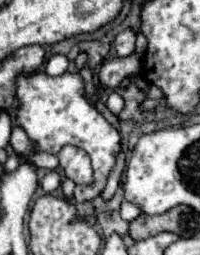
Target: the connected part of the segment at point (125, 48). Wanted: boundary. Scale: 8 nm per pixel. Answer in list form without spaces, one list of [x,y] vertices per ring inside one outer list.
[[[132,28],[120,32],[116,38],[114,38],[114,50],[120,58],[124,56],[130,56],[134,54],[134,42],[136,42],[136,32]]]

